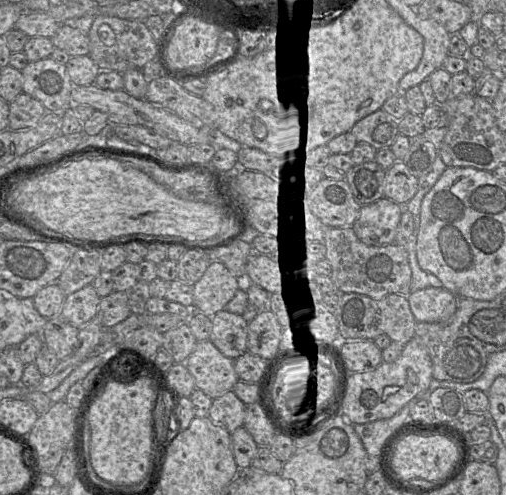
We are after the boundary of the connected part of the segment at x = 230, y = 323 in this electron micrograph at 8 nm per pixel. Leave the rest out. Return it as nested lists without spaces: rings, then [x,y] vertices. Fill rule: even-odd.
[[[225,309],[212,317],[210,341],[226,357],[236,360],[247,352],[248,323]]]

